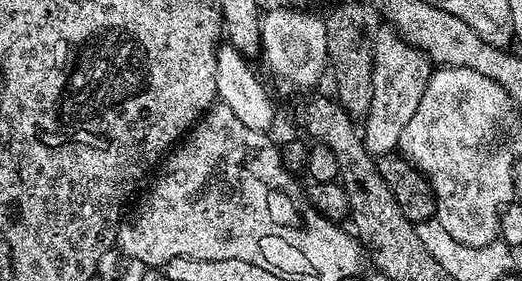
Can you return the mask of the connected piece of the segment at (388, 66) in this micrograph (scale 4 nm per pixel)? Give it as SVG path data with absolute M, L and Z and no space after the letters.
M380 25L374 43L375 51L371 57L371 107L362 123L361 137L367 151L372 156L378 156L392 153L398 147L401 132L405 132L405 124L409 124L413 112L417 112L417 104L421 104L421 96L425 96L433 63L416 46L400 38L390 25Z

